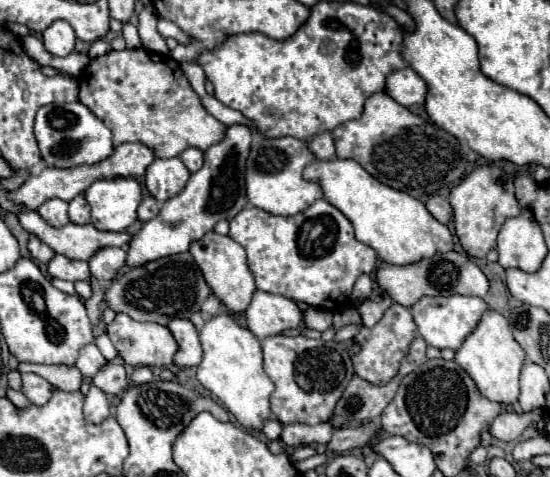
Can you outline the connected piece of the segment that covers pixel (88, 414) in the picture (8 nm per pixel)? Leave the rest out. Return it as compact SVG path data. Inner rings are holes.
M91 384L91 390L85 396L83 412L85 412L85 420L91 422L91 424L103 422L109 416L109 400L107 400L107 394Z

